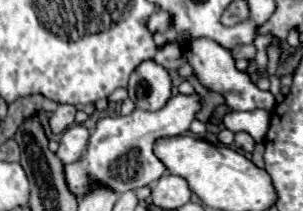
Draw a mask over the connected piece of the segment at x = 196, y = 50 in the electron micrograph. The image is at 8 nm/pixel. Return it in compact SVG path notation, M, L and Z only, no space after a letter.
M192 40L188 44L186 58L188 58L188 64L194 68L194 74L198 76L200 84L208 90L214 90L214 92L222 94L224 100L226 100L226 106L230 110L256 110L256 108L262 108L262 110L270 112L276 106L274 94L260 90L250 80L250 76L246 72L238 72L238 68L234 66L232 54L226 48L222 48L220 44L214 44L214 40Z

